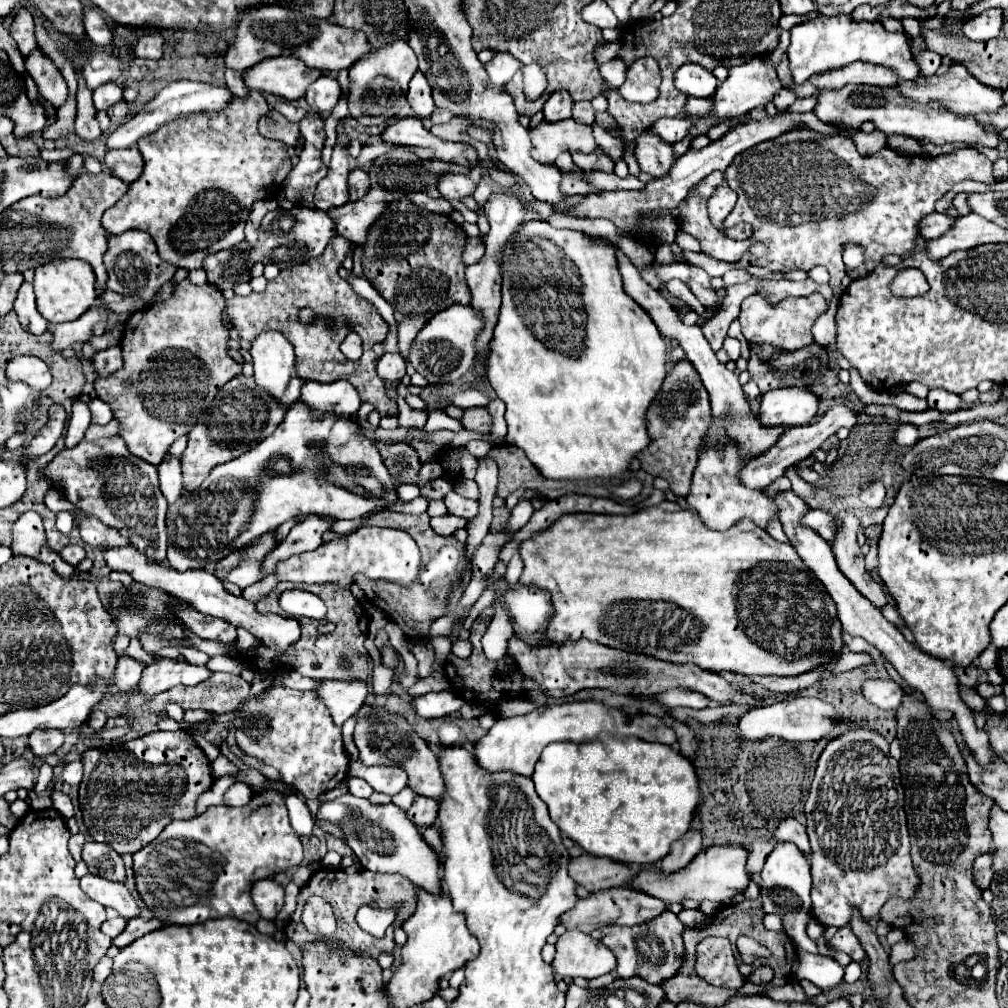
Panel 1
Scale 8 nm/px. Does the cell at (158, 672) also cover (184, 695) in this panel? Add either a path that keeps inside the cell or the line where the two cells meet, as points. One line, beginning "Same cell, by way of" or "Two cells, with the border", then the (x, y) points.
Two cells, with the border (147, 706), (154, 696), (168, 692), (168, 690), (178, 685), (195, 686), (200, 682), (206, 681), (213, 673)

